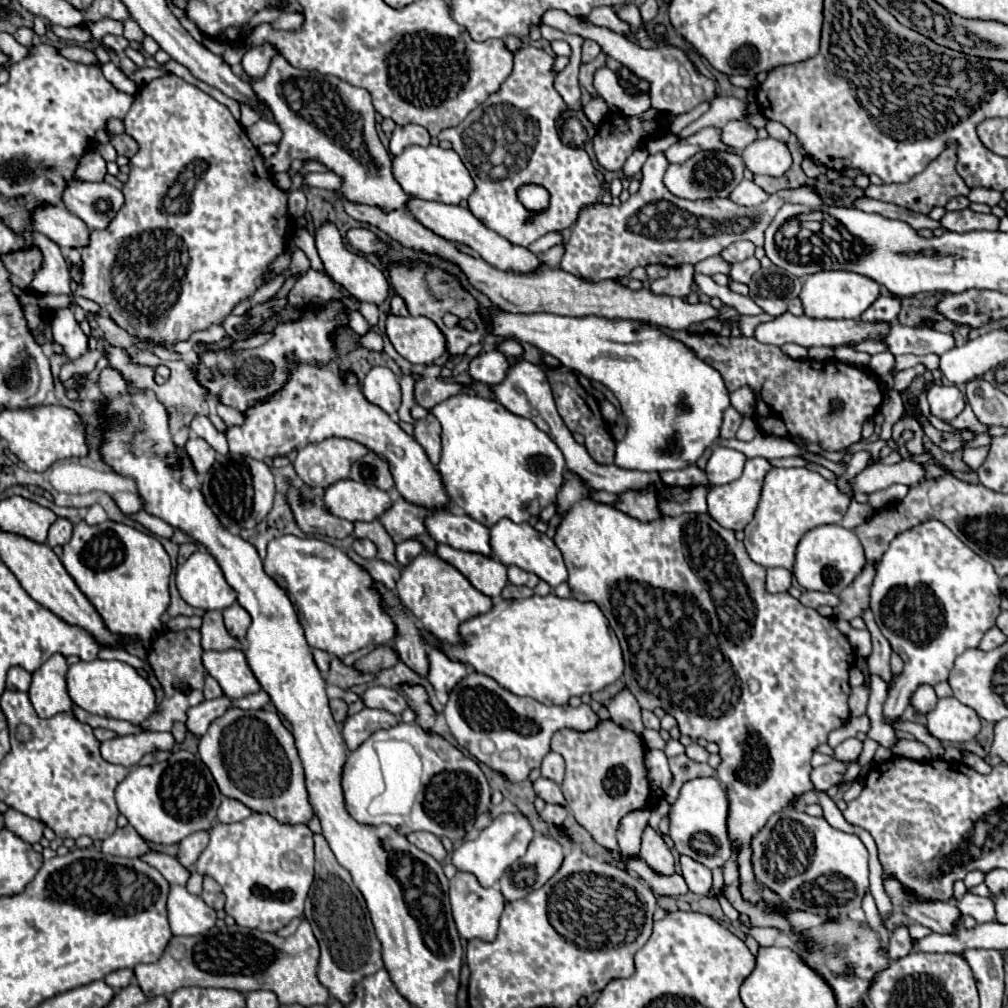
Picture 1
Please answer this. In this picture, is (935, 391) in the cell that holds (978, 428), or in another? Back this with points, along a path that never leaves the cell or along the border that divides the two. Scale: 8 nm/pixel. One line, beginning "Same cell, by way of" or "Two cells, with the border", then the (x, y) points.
Two cells, with the border (949, 423), (949, 421), (954, 420), (964, 410), (967, 403)

